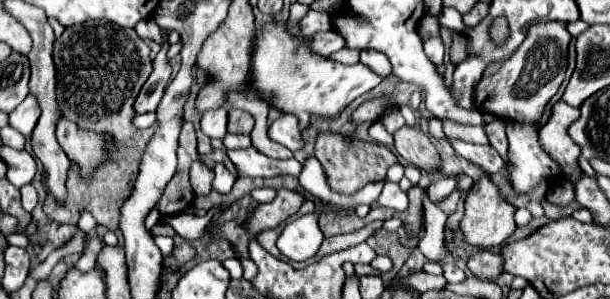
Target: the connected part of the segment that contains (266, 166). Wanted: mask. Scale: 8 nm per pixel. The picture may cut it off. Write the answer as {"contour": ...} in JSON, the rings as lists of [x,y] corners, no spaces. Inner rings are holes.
{"contour":[[[253,146],[247,150],[227,150],[227,158],[231,160],[235,172],[239,178],[243,176],[259,176],[259,178],[273,178],[273,176],[299,176],[301,164],[293,160],[273,160],[269,156],[263,156]]]}

